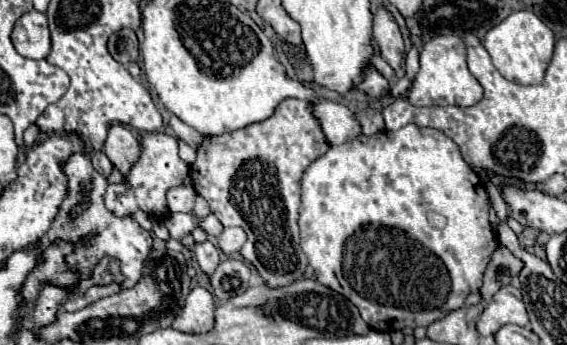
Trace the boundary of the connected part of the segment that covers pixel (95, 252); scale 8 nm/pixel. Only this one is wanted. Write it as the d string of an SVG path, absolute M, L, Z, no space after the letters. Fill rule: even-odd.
M76 153L72 155L72 159L68 159L68 163L64 165L64 171L70 179L68 183L68 199L62 203L60 207L60 213L58 217L54 219L54 225L50 227L48 231L48 239L44 239L46 243L52 243L54 239L64 239L64 241L72 241L72 243L78 243L80 237L96 231L96 235L90 239L88 245L82 245L82 247L76 247L68 257L66 257L66 263L72 267L72 269L78 269L84 277L90 277L96 263L102 259L102 257L114 257L120 261L120 271L122 271L122 277L124 281L122 283L110 283L110 285L94 285L90 289L86 289L82 295L76 295L72 297L65 304L64 308L67 312L78 311L89 304L98 301L98 299L110 296L114 293L122 291L122 289L130 289L134 287L140 279L142 279L142 269L144 269L144 261L148 259L150 251L152 251L152 235L142 229L132 217L114 217L114 215L108 215L108 211L104 211L104 187L108 185L106 177L102 177L90 163L90 155L82 155L82 153ZM82 183L88 183L88 187L84 189ZM88 201L90 205L86 209L82 209L80 213L72 215L72 209L80 203Z

